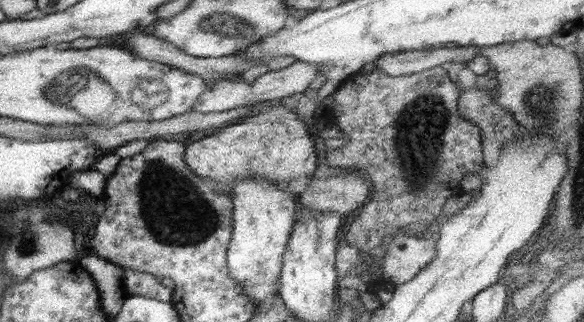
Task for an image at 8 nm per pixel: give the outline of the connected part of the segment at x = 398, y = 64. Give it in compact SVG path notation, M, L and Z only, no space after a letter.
M477 46L438 48L432 51L419 50L403 53L391 53L379 55L376 68L384 71L389 76L411 75L425 69L431 69L435 65L441 65L446 61L460 62L471 61L477 56Z

